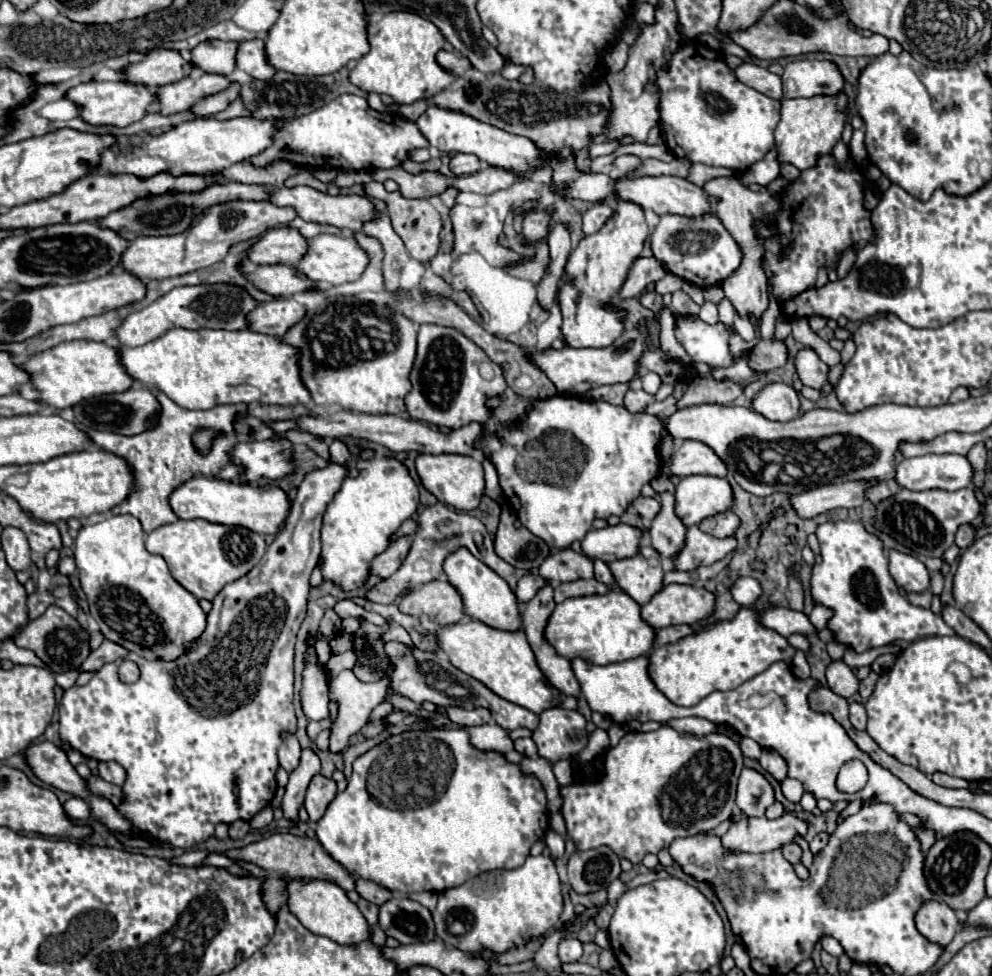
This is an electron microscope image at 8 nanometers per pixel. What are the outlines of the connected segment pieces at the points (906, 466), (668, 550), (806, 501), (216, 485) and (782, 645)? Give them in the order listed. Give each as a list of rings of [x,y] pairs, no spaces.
[[[926,454],[904,458],[896,464],[894,480],[900,488],[920,490],[960,490],[972,484],[974,468],[966,456],[960,454]]]
[[[662,492],[662,494],[658,494],[658,498],[660,498],[660,512],[652,520],[652,524],[648,528],[648,536],[652,540],[652,548],[660,556],[674,558],[684,544],[686,526],[674,512],[674,504],[676,504],[674,494]]]
[[[848,480],[842,484],[826,484],[796,494],[790,498],[790,502],[796,508],[798,516],[814,518],[834,508],[862,506],[866,500],[866,490],[874,484],[878,484],[878,480]]]
[[[192,476],[168,498],[172,512],[184,520],[206,520],[214,524],[244,526],[258,534],[278,534],[290,512],[288,496],[274,484],[270,486],[240,486],[238,482],[224,482],[218,478]]]
[[[742,606],[732,620],[720,620],[720,622],[708,624],[708,626],[692,632],[690,636],[684,636],[678,642],[656,646],[656,650],[650,654],[650,676],[652,676],[654,684],[658,686],[658,690],[662,690],[678,706],[694,706],[694,704],[698,704],[698,700],[702,700],[710,692],[738,688],[740,684],[744,684],[746,680],[764,672],[770,664],[778,662],[778,660],[792,662],[796,650],[788,644],[788,640],[784,636],[766,628],[760,622],[760,614],[762,614],[762,610]]]

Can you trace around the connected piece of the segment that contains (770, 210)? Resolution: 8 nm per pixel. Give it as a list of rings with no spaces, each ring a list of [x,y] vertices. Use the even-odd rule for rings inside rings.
[[[736,178],[710,180],[704,190],[720,200],[720,208],[716,208],[716,214],[742,250],[742,264],[722,282],[722,290],[740,316],[746,318],[748,312],[752,312],[756,318],[760,318],[760,314],[768,308],[768,278],[764,272],[764,238],[760,238],[760,232],[754,224],[758,220],[766,220],[770,224],[774,214],[780,210],[780,198],[774,192],[754,192],[750,188],[744,188]]]

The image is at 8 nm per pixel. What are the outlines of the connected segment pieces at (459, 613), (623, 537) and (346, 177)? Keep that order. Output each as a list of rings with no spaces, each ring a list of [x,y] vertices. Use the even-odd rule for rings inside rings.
[[[432,580],[412,592],[408,592],[398,604],[400,612],[414,618],[428,616],[440,626],[450,626],[460,622],[464,616],[464,606],[460,594],[446,580]]]
[[[616,524],[616,526],[606,526],[602,530],[590,530],[580,548],[590,560],[602,560],[606,564],[628,558],[638,554],[638,542],[642,538],[642,532],[638,528],[626,526],[626,524]]]
[[[338,172],[338,178],[332,182],[340,188],[344,186],[352,186],[352,184],[362,184],[362,182],[370,182],[370,174],[368,172]]]

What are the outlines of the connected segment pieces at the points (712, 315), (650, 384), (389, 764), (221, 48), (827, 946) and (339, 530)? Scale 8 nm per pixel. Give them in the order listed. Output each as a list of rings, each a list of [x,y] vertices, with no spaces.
[[[704,302],[702,306],[700,306],[700,314],[698,314],[704,322],[708,322],[708,324],[714,324],[716,320],[718,320],[718,308],[716,308],[716,304],[714,302]]]
[[[646,372],[646,374],[642,376],[642,380],[640,380],[640,382],[642,382],[644,390],[648,390],[650,394],[656,394],[656,390],[658,390],[658,388],[660,388],[660,384],[662,384],[662,382],[660,382],[660,378],[658,378],[654,372]]]
[[[430,728],[430,730],[410,730],[400,736],[392,736],[378,746],[370,748],[362,756],[358,756],[352,764],[352,776],[348,780],[348,786],[344,792],[338,792],[336,798],[328,804],[326,814],[316,824],[316,834],[320,844],[328,850],[328,854],[340,862],[350,874],[356,874],[364,880],[372,880],[380,884],[382,888],[390,892],[442,892],[446,888],[456,888],[464,884],[466,880],[472,880],[474,876],[488,872],[488,870],[512,870],[524,864],[524,860],[530,854],[530,848],[536,840],[540,840],[548,830],[548,808],[546,808],[546,796],[540,780],[532,774],[524,774],[520,770],[520,764],[510,764],[504,754],[500,752],[484,752],[470,744],[470,734],[466,728]]]
[[[206,40],[190,50],[192,66],[210,74],[232,74],[236,66],[236,42],[222,40]]]
[[[824,936],[824,938],[822,938],[822,948],[824,948],[828,954],[832,954],[832,956],[842,956],[842,954],[844,954],[840,942],[838,942],[836,938],[832,938],[832,936]]]
[[[372,458],[356,462],[358,476],[344,478],[340,490],[326,506],[320,530],[320,568],[326,582],[352,592],[362,588],[370,578],[370,562],[390,544],[394,532],[418,508],[418,486],[406,466],[392,458]]]

